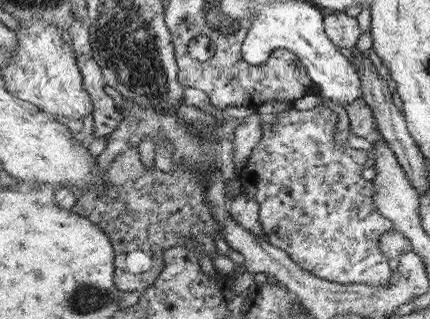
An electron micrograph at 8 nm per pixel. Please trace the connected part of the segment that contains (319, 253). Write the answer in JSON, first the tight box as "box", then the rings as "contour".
{"box":[240,104,394,285],"contour":[[[323,104],[304,111],[292,108],[278,116],[276,123],[263,123],[263,138],[240,172],[241,193],[259,204],[259,223],[267,241],[285,250],[293,261],[318,278],[341,285],[386,284],[393,271],[378,246],[378,239],[394,224],[380,214],[374,198],[375,185],[360,176],[369,152],[354,150],[348,141],[343,145],[332,144],[332,136],[340,119],[334,110]]]}

